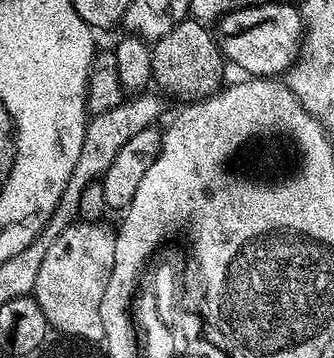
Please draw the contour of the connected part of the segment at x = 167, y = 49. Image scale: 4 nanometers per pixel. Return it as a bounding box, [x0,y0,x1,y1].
[151,18,226,102]

